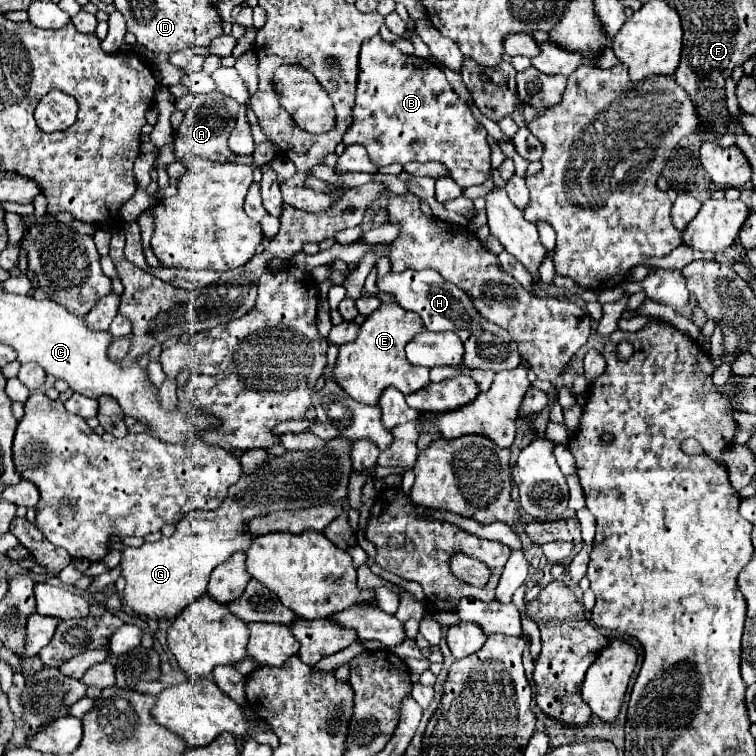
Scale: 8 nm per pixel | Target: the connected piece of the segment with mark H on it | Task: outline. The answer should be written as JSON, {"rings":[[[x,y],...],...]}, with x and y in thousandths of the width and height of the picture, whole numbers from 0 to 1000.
{"rings":[[[533,357],[533,360],[515,360],[499,370],[499,384],[515,389],[522,394],[525,402],[530,402],[536,410],[552,413],[562,429],[565,437],[586,439],[599,437],[604,442],[620,439],[620,450],[615,452],[615,474],[612,481],[620,487],[636,487],[636,489],[679,489],[687,484],[687,466],[679,447],[673,447],[673,439],[663,431],[642,423],[626,399],[618,394],[612,384],[583,368],[575,357]]]}

